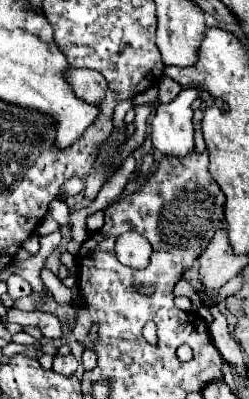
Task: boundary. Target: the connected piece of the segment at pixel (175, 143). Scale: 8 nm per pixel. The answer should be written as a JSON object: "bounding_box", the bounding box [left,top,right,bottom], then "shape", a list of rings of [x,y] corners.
{"bounding_box":[151,87,201,157],"shape":[[[187,87],[175,101],[161,103],[151,121],[151,139],[153,147],[163,155],[185,157],[193,151],[193,109],[191,103],[201,95],[201,89]]]}

